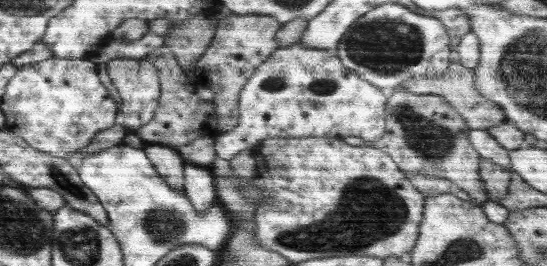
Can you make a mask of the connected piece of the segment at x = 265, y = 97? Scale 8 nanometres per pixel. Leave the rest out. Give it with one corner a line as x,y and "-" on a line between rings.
301,44
278,47
243,86
239,124
214,139
214,151
217,157
230,160
269,138
354,136
378,141
385,134
387,98
387,92
345,67
334,51

